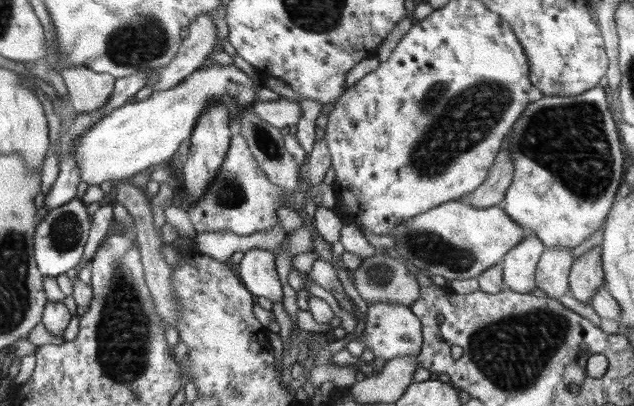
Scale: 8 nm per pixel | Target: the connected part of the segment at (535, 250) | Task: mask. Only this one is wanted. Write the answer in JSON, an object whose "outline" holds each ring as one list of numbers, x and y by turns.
{"outline":[[533,235,519,241,501,263,504,283,517,293,531,294,537,288,536,266,543,251,543,242]]}

